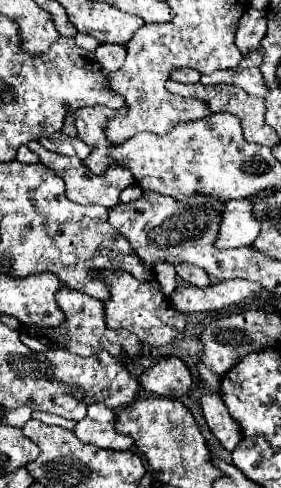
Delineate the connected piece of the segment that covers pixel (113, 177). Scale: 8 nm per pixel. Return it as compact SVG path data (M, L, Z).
M29 141L27 147L39 155L39 161L49 167L55 175L59 175L65 185L67 185L67 197L79 205L103 205L107 209L111 209L113 205L119 203L119 193L133 185L135 179L131 175L129 169L125 167L111 167L105 175L89 175L89 171L85 171L85 167L81 167L81 161L79 159L73 159L73 157L65 157L65 155L57 155L57 153L51 153L47 151L39 141Z

